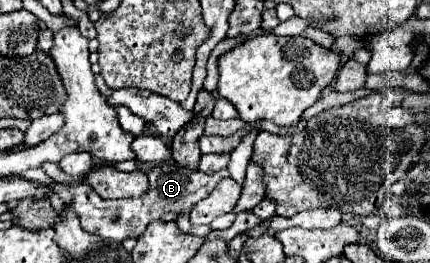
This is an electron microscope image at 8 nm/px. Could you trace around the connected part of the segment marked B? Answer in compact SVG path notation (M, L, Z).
M162 163L162 165L154 165L148 173L148 181L150 181L150 189L146 195L142 197L134 197L134 199L102 199L98 197L98 193L94 193L92 187L88 187L86 183L82 185L70 185L70 191L74 195L74 203L72 209L80 215L80 223L82 229L94 235L100 235L102 239L110 239L110 241L124 241L126 237L140 237L144 233L144 229L148 227L148 223L152 223L154 219L160 219L162 213L182 213L182 211L190 211L198 201L206 199L214 187L218 185L218 181L222 181L222 177L230 177L228 169L222 169L218 173L202 173L202 171L190 171L190 169L182 169L174 163Z

